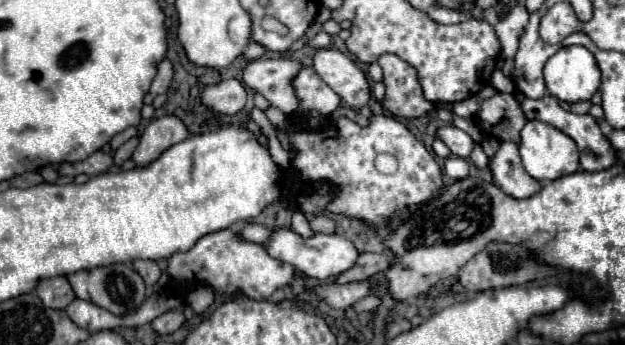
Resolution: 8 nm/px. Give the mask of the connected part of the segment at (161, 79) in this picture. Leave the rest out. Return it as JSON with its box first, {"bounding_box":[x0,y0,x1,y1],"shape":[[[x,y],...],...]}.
{"bounding_box":[144,59,174,103],"shape":[[[162,59],[162,61],[158,63],[158,73],[156,73],[152,85],[150,85],[150,91],[148,91],[146,99],[144,99],[146,103],[152,103],[152,99],[154,99],[156,95],[168,91],[170,81],[172,81],[172,73],[174,73],[174,71],[172,71],[172,63],[170,63],[168,59]]]}

